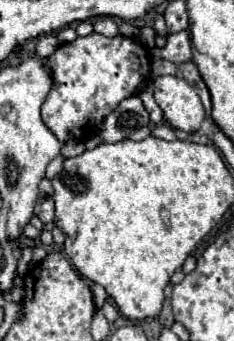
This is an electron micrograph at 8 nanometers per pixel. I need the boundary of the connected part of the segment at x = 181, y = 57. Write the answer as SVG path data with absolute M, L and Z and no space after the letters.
M186 30L170 34L168 42L164 48L154 48L154 56L158 58L166 58L170 62L190 62L192 60L192 42L190 42L190 34Z

